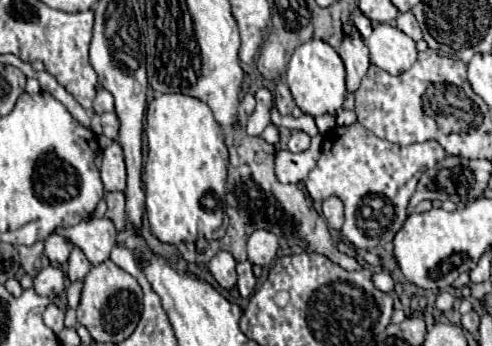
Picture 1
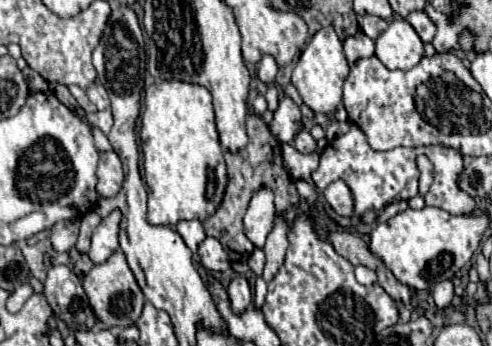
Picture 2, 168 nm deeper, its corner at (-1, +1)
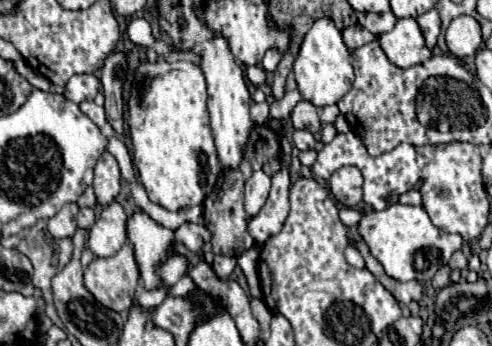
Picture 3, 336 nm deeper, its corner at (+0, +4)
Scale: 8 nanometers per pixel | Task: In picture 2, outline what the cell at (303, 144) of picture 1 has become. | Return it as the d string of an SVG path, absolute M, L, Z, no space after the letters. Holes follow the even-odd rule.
M304 129L300 131L296 137L294 137L294 147L300 151L300 153L312 153L316 149L316 141L314 137Z

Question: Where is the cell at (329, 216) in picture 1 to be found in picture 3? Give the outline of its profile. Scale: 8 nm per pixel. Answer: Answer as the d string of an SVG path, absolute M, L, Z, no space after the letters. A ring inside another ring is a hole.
M343 166L329 178L329 190L345 208L357 208L361 202L361 172L353 166Z

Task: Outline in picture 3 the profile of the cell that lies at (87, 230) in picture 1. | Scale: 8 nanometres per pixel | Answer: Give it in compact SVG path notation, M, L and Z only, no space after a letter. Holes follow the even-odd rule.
M111 202L109 206L105 206L101 216L89 230L87 248L99 258L113 256L127 242L125 222L127 222L127 214L121 208L121 204Z

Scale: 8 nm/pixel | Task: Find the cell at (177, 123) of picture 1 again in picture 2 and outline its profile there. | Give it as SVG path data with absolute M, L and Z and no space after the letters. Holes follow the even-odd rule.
M168 79L148 85L140 141L150 223L174 227L182 219L204 221L216 211L226 189L226 163L214 123L212 95L206 87Z

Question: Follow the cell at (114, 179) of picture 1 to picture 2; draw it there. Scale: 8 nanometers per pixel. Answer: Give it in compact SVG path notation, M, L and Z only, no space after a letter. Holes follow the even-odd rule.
M114 151L102 153L98 165L98 183L96 183L98 195L116 197L118 191L122 189L122 183L124 183L124 173L120 157Z

